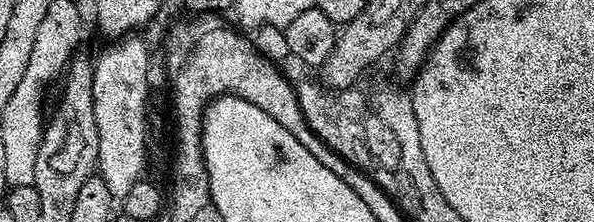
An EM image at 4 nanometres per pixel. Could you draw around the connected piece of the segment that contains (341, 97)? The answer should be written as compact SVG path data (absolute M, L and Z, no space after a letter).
M318 80L298 82L295 94L301 103L301 111L305 115L305 123L309 123L309 127L317 135L317 139L321 139L321 143L325 143L330 149L341 155L351 165L357 165L360 169L367 171L372 168L373 162L369 155L369 147L365 147L365 123L363 122L369 116L369 101L366 96L362 97L358 92L358 88L350 89L328 89L324 87Z

